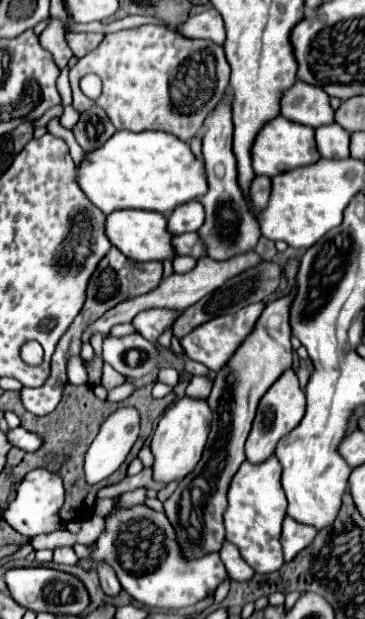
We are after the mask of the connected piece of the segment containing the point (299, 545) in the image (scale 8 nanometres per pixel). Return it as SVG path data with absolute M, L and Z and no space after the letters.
M284 517L282 527L282 547L284 547L284 559L290 561L298 551L308 547L316 535L316 529L312 525L300 525L298 521L292 521L292 517Z

